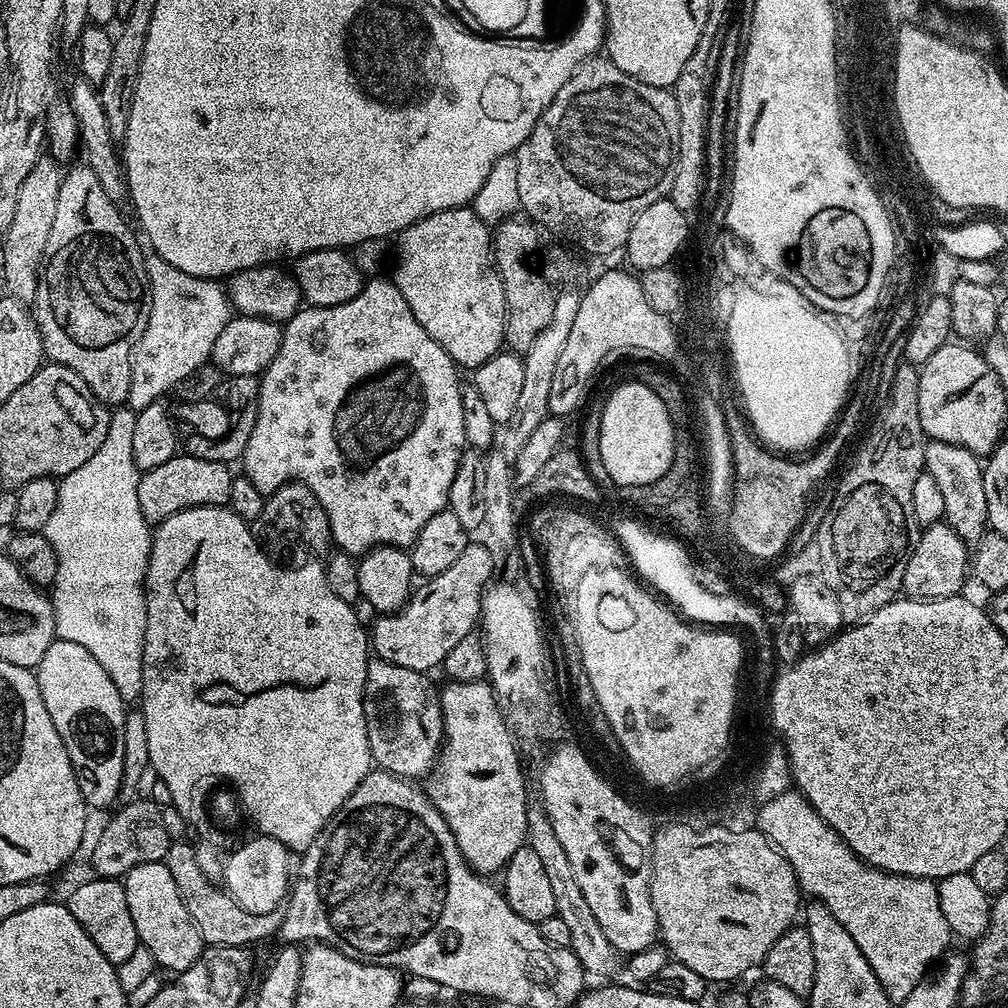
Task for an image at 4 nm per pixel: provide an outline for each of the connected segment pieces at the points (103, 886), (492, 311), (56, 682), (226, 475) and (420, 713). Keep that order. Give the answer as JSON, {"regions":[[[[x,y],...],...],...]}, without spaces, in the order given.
{"regions":[[[[91,878],[80,884],[66,899],[66,906],[74,918],[78,918],[78,926],[90,934],[90,942],[102,950],[103,956],[111,964],[119,965],[134,953],[140,946],[138,930],[134,930],[134,918],[130,918],[130,906],[126,906],[126,890],[123,883],[116,878]]],[[[465,206],[435,212],[418,222],[414,222],[409,228],[399,233],[400,245],[397,248],[395,245],[394,248],[394,267],[391,269],[393,272],[390,272],[392,283],[402,294],[402,298],[406,298],[406,306],[410,306],[414,318],[418,318],[418,326],[422,326],[422,330],[426,330],[426,334],[430,334],[430,338],[434,338],[434,342],[438,342],[438,346],[442,346],[442,350],[446,350],[448,357],[461,369],[475,370],[479,364],[489,360],[495,352],[501,351],[504,344],[504,319],[508,311],[506,310],[506,294],[502,290],[500,275],[496,273],[496,266],[492,259],[492,237],[493,233],[490,231],[489,225],[485,224],[482,218],[478,218],[471,207]]],[[[55,639],[42,654],[42,662],[35,669],[38,690],[42,690],[42,702],[46,702],[46,711],[54,721],[54,730],[62,738],[66,746],[66,754],[72,763],[74,774],[78,778],[78,790],[82,790],[82,798],[89,809],[111,809],[116,804],[116,795],[122,786],[122,729],[126,715],[126,702],[118,694],[118,686],[110,682],[110,674],[98,666],[94,654],[86,650],[86,646],[78,646],[78,642],[66,642]]],[[[187,454],[174,455],[170,462],[162,462],[162,466],[141,475],[138,482],[138,506],[149,522],[159,522],[187,508],[227,505],[234,479],[234,472],[228,468],[231,467],[223,460],[207,460]]],[[[379,658],[369,659],[364,713],[372,763],[377,769],[394,776],[424,778],[436,767],[444,743],[444,715],[440,709],[437,685],[432,685],[428,679],[425,673],[406,670],[406,666]]]]}

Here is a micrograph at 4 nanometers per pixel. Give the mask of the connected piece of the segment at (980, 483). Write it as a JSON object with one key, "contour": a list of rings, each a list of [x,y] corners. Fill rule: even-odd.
{"contour":[[[928,440],[924,445],[924,471],[930,474],[930,478],[934,478],[946,501],[944,520],[964,539],[965,544],[976,545],[988,528],[986,482],[981,457],[950,442]]]}

